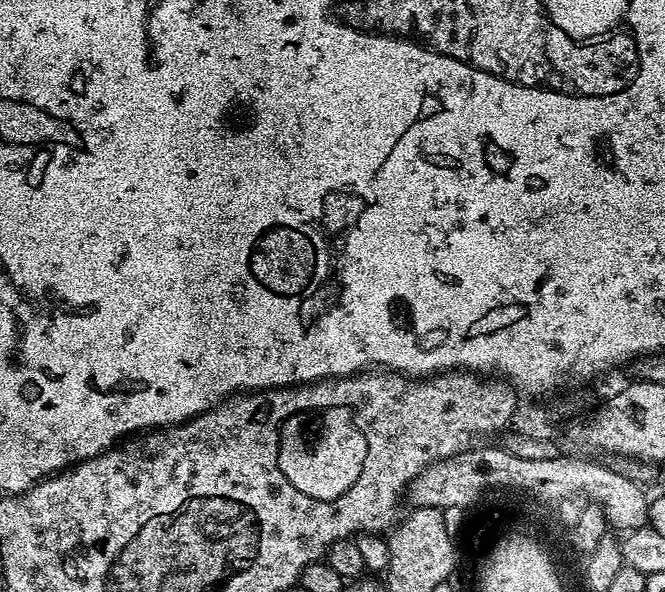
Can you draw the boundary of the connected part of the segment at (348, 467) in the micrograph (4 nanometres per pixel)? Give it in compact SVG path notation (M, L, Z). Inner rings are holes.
M308 404L308 408L288 412L288 416L282 417L282 423L276 424L276 472L288 484L292 484L294 470L303 470L318 484L336 482L351 489L361 476L364 462L358 421L359 415L352 404Z

